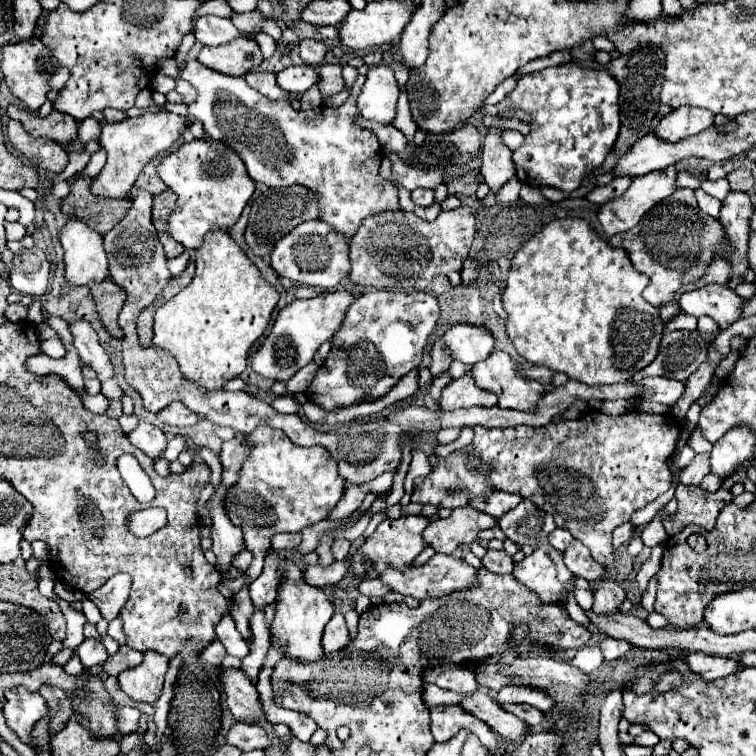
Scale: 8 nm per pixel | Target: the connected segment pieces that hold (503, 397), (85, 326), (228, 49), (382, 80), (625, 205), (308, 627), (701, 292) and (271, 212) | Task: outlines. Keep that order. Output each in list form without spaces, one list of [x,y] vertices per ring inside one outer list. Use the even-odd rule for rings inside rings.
[[[492,351],[488,359],[472,365],[468,373],[480,389],[498,395],[498,407],[504,409],[532,411],[544,395],[544,387],[538,381],[524,379],[516,373],[514,361],[504,351]]]
[[[76,321],[76,323],[70,325],[70,331],[74,335],[74,345],[80,353],[82,363],[86,363],[88,367],[92,367],[98,373],[96,379],[100,383],[110,379],[114,375],[114,367],[110,363],[110,357],[108,357],[106,349],[98,343],[98,335],[90,327],[90,323]]]
[[[238,37],[226,45],[202,47],[198,61],[218,73],[244,75],[258,69],[258,65],[262,63],[262,53],[254,39]]]
[[[380,61],[366,73],[366,83],[358,97],[358,111],[364,119],[390,125],[396,117],[398,95],[400,91],[392,67],[386,61]]]
[[[666,167],[662,171],[652,171],[648,175],[642,177],[634,177],[632,185],[628,187],[628,191],[624,191],[624,195],[610,199],[608,203],[604,203],[598,211],[598,221],[602,225],[602,231],[612,237],[616,233],[624,233],[628,229],[632,229],[634,225],[638,225],[638,221],[642,219],[642,215],[652,209],[656,203],[660,203],[662,199],[666,199],[668,195],[672,195],[676,191],[674,187],[676,183],[676,169],[674,167]]]
[[[286,563],[286,573],[278,589],[276,615],[270,625],[272,645],[284,649],[284,657],[298,661],[318,661],[324,657],[322,651],[322,631],[330,617],[334,615],[334,605],[324,589],[312,587],[304,581],[302,571],[294,563]]]
[[[716,283],[688,291],[680,297],[680,307],[684,313],[694,317],[710,315],[722,329],[730,327],[736,319],[740,319],[742,303],[744,299],[738,297],[732,289]]]
[[[302,185],[266,189],[252,199],[252,211],[250,211],[248,227],[244,231],[244,241],[256,257],[268,257],[270,251],[274,249],[276,241],[280,241],[284,235],[288,235],[300,223],[318,219],[318,217],[320,217],[320,209],[318,209],[318,197],[314,191],[310,191]]]

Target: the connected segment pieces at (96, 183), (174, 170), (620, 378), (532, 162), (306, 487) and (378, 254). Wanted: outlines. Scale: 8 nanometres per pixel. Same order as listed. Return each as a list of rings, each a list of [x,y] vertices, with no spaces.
[[[144,113],[140,117],[124,119],[114,125],[106,123],[100,135],[100,147],[106,151],[108,159],[102,171],[92,179],[90,193],[94,193],[96,197],[110,197],[110,199],[130,197],[134,181],[144,169],[144,165],[154,155],[168,151],[186,129],[186,123],[188,123],[186,117],[180,117],[174,113]]]
[[[196,139],[184,143],[156,167],[166,187],[178,195],[170,215],[170,235],[188,249],[198,249],[208,231],[228,231],[242,215],[248,199],[254,193],[254,183],[246,173],[244,161],[222,141]]]
[[[556,219],[522,245],[512,259],[508,283],[502,295],[504,309],[510,319],[508,335],[516,351],[534,365],[544,365],[554,373],[566,373],[586,385],[626,383],[634,373],[642,371],[658,355],[664,323],[660,311],[644,301],[642,291],[648,277],[634,269],[626,251],[610,247],[582,219]]]
[[[570,63],[520,77],[518,85],[496,105],[500,117],[508,117],[508,113],[516,111],[524,111],[530,115],[530,133],[524,137],[524,143],[516,151],[512,151],[516,177],[530,187],[556,187],[564,193],[572,193],[574,189],[578,189],[582,179],[592,169],[598,169],[604,163],[606,155],[616,143],[616,135],[620,129],[618,91],[618,81],[614,81],[608,71],[588,69]]]
[[[258,425],[250,435],[250,455],[246,457],[238,483],[226,495],[226,515],[244,533],[246,551],[254,555],[254,563],[246,569],[250,585],[262,571],[264,553],[270,537],[280,531],[302,531],[330,515],[344,493],[346,481],[338,475],[338,465],[322,447],[296,447],[286,435],[270,425]]]
[[[458,207],[454,211],[442,211],[434,221],[426,221],[408,211],[390,211],[378,213],[362,221],[354,237],[350,239],[350,261],[352,271],[350,279],[362,287],[390,289],[390,291],[428,291],[428,293],[446,293],[452,289],[448,281],[450,271],[460,271],[462,261],[470,253],[474,241],[474,215],[468,207]]]

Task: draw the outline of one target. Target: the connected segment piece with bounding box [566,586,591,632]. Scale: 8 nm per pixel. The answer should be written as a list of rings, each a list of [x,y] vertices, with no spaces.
[[[566,586],[566,589],[569,591],[569,597],[567,599],[566,609],[570,615],[570,617],[579,623],[580,625],[583,625],[585,628],[587,628],[591,632],[591,628],[589,628],[589,619],[585,613],[585,610],[583,610],[576,602],[574,596],[575,589],[571,588],[570,586]]]

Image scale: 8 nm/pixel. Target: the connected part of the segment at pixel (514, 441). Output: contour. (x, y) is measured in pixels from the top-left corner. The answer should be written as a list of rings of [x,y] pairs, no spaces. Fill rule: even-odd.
[[[588,411],[586,415],[582,415],[582,417],[576,419],[576,421],[558,421],[558,423],[552,421],[552,423],[548,423],[548,425],[544,425],[544,427],[526,427],[526,425],[508,427],[508,429],[474,427],[474,439],[472,439],[472,443],[466,447],[466,455],[468,455],[468,467],[472,467],[472,469],[478,467],[476,459],[480,459],[482,463],[488,465],[488,485],[490,485],[490,487],[494,485],[496,491],[516,493],[516,495],[520,495],[520,497],[524,497],[524,499],[530,499],[530,501],[532,501],[534,505],[538,505],[540,509],[546,509],[546,513],[550,513],[550,515],[554,517],[556,527],[570,531],[574,539],[582,541],[582,543],[590,549],[594,561],[598,561],[600,565],[608,567],[608,565],[612,565],[612,543],[610,543],[612,531],[614,531],[618,525],[630,521],[630,517],[632,517],[634,511],[642,509],[646,503],[654,501],[658,495],[662,495],[662,493],[670,487],[672,475],[670,475],[670,469],[668,469],[668,465],[666,465],[664,461],[666,461],[666,457],[670,457],[670,455],[674,453],[678,435],[680,435],[680,427],[678,427],[678,421],[676,421],[672,415],[652,415],[652,413],[642,413],[642,411],[628,411],[628,413],[624,413],[624,415],[612,417],[612,415],[604,415],[604,413],[600,413],[600,411]]]

